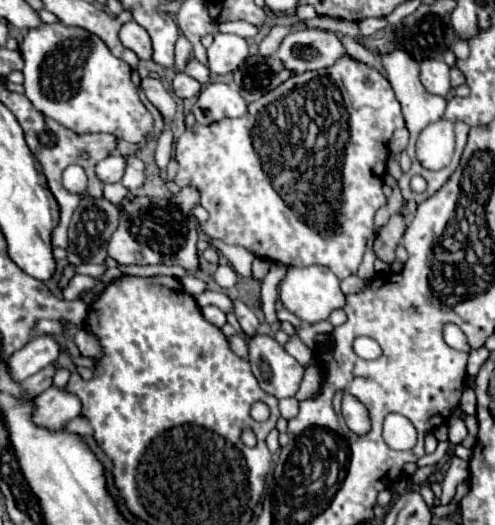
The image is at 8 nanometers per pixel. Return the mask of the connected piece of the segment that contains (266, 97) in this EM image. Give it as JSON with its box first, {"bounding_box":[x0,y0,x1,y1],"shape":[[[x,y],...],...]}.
{"bounding_box":[174,55,404,281],"shape":[[[342,55],[332,67],[326,67],[324,71],[310,71],[304,75],[292,75],[288,81],[272,89],[270,93],[264,93],[258,101],[250,103],[250,117],[238,117],[238,119],[226,119],[218,121],[214,125],[198,125],[194,123],[192,129],[188,129],[176,143],[176,163],[178,171],[174,181],[180,187],[186,187],[188,183],[194,185],[200,191],[200,203],[208,211],[208,219],[200,223],[200,229],[210,239],[222,239],[228,245],[240,245],[248,249],[252,255],[262,259],[272,259],[274,263],[282,263],[286,267],[308,267],[308,265],[326,265],[340,281],[356,275],[358,265],[362,263],[362,255],[366,251],[366,241],[374,233],[374,213],[386,205],[386,197],[382,193],[382,177],[386,173],[386,159],[388,159],[388,141],[392,133],[404,127],[402,107],[398,99],[394,97],[394,91],[388,83],[388,79],[376,71],[374,67],[350,57]]]}

